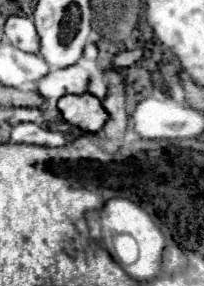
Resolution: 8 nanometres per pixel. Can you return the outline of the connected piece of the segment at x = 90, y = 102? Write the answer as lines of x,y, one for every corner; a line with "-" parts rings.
88,92
62,96
58,100
58,110
68,124
86,132
98,132
106,122
106,110
100,106
100,100

